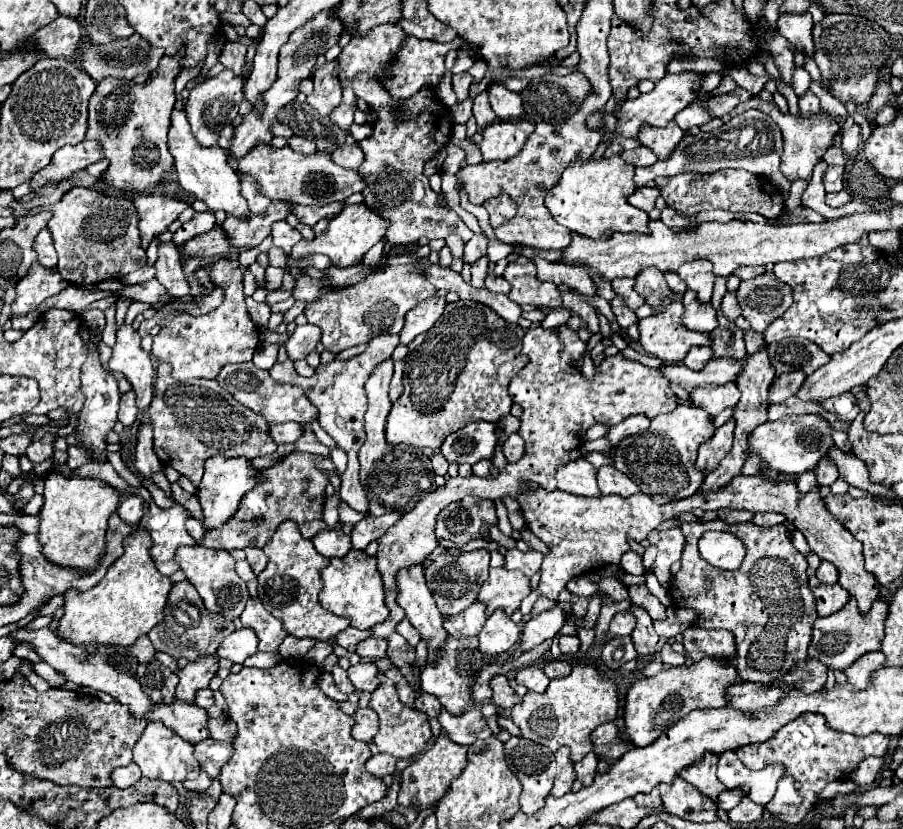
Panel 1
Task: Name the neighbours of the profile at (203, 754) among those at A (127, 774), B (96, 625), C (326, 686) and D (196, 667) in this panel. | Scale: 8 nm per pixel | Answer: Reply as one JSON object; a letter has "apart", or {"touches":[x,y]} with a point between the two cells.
{"A":"apart","B":"apart","C":"apart","D":"apart"}

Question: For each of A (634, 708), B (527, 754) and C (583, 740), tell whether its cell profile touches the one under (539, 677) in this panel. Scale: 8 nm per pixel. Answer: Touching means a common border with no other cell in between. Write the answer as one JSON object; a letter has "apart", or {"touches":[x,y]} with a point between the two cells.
{"A":"apart","B":"apart","C":{"touches":[541,692]}}

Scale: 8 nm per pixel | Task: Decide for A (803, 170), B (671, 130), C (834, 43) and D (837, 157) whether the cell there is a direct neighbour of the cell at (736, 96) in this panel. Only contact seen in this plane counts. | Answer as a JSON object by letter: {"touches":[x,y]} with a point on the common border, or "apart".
{"A":{"touches":[740,103]},"B":"apart","C":"apart","D":"apart"}

